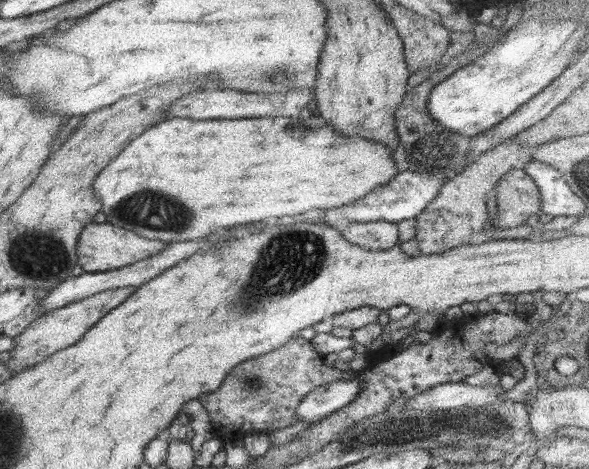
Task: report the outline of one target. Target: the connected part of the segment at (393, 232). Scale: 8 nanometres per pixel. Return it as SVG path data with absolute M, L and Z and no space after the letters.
M352 222L340 229L340 233L343 238L371 251L389 250L400 241L394 222Z

